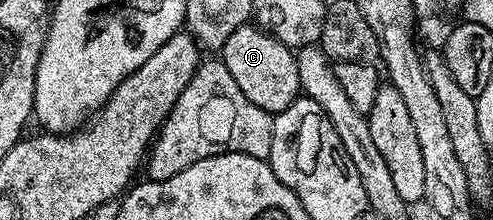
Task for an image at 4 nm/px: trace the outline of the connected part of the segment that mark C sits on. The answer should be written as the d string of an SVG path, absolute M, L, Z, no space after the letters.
M255 23L238 26L238 30L226 38L218 56L224 61L226 70L230 70L234 82L238 82L242 94L246 94L254 106L262 106L262 110L273 114L281 112L302 95L296 52L269 32L263 32Z

